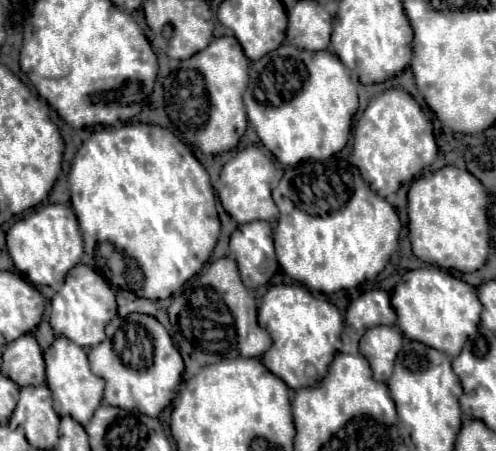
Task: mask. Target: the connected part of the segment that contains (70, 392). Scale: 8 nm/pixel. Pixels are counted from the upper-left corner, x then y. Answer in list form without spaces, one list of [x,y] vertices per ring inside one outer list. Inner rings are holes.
[[[56,338],[52,342],[52,346],[44,352],[44,360],[46,360],[46,382],[48,382],[48,388],[52,390],[56,410],[60,414],[72,416],[82,426],[88,424],[92,414],[96,412],[96,408],[102,402],[104,380],[98,378],[96,374],[92,374],[84,348],[76,346],[68,338]]]

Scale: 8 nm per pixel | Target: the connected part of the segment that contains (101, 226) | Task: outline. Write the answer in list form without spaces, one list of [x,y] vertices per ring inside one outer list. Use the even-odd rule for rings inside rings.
[[[136,122],[94,132],[72,160],[68,184],[83,236],[84,264],[96,268],[118,294],[126,294],[132,300],[168,298],[208,262],[216,246],[221,224],[210,176],[192,150],[166,128]],[[158,240],[166,246],[156,246]]]

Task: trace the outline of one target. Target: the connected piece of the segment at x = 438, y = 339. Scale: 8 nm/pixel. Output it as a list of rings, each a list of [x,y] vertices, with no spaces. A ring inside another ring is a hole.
[[[426,266],[410,270],[402,276],[398,286],[392,292],[392,308],[396,310],[396,326],[404,332],[406,338],[424,342],[448,356],[460,354],[464,342],[476,334],[480,324],[480,300],[476,298],[476,288],[464,280],[452,276],[450,272]]]

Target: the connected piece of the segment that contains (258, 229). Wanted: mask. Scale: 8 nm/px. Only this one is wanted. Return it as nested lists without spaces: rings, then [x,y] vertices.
[[[256,220],[240,224],[230,236],[230,252],[236,258],[242,282],[248,288],[264,286],[278,270],[272,228],[268,222]]]

